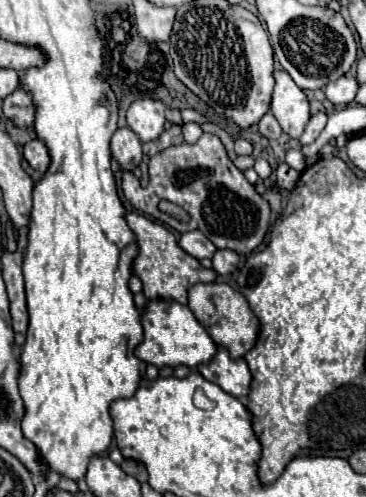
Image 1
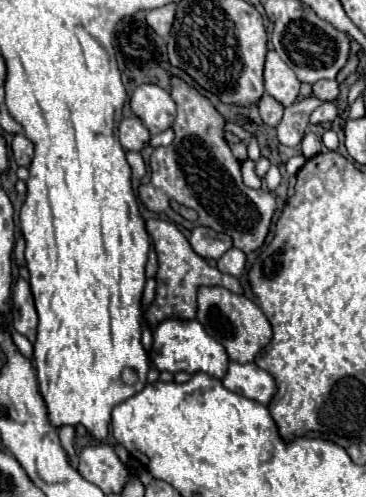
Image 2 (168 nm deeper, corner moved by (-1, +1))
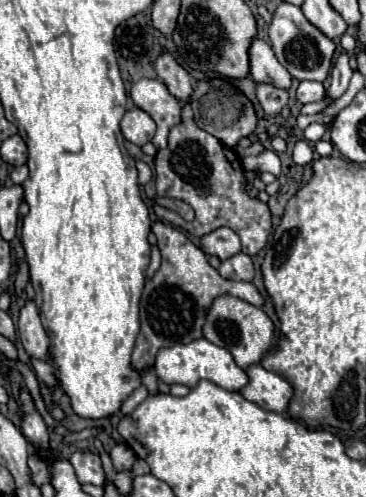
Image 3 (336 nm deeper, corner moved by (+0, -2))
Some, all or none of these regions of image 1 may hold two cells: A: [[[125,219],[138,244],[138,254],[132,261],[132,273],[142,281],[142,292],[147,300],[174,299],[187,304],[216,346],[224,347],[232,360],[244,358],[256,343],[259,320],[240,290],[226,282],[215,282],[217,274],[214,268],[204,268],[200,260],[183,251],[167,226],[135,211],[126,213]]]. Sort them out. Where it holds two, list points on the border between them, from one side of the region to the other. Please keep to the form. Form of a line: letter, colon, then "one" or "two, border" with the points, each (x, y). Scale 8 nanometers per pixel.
A: two, border (214, 282), (196, 282), (187, 291), (187, 303)

